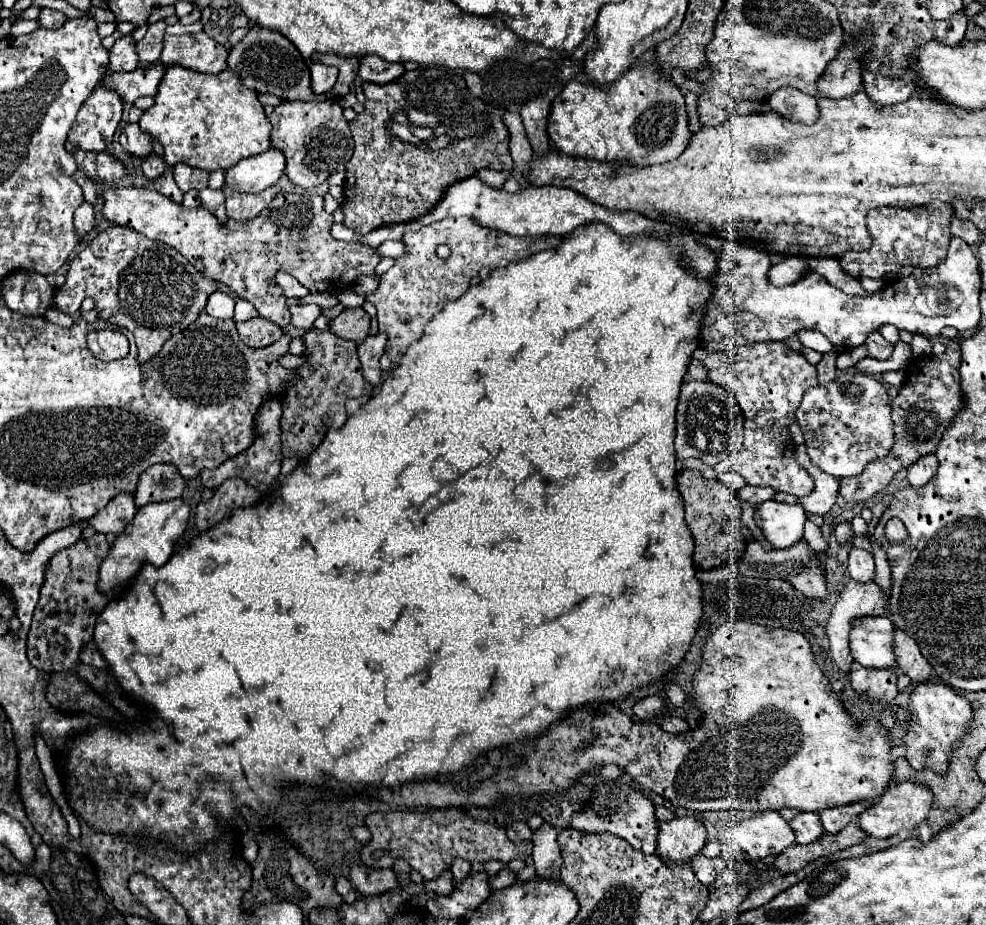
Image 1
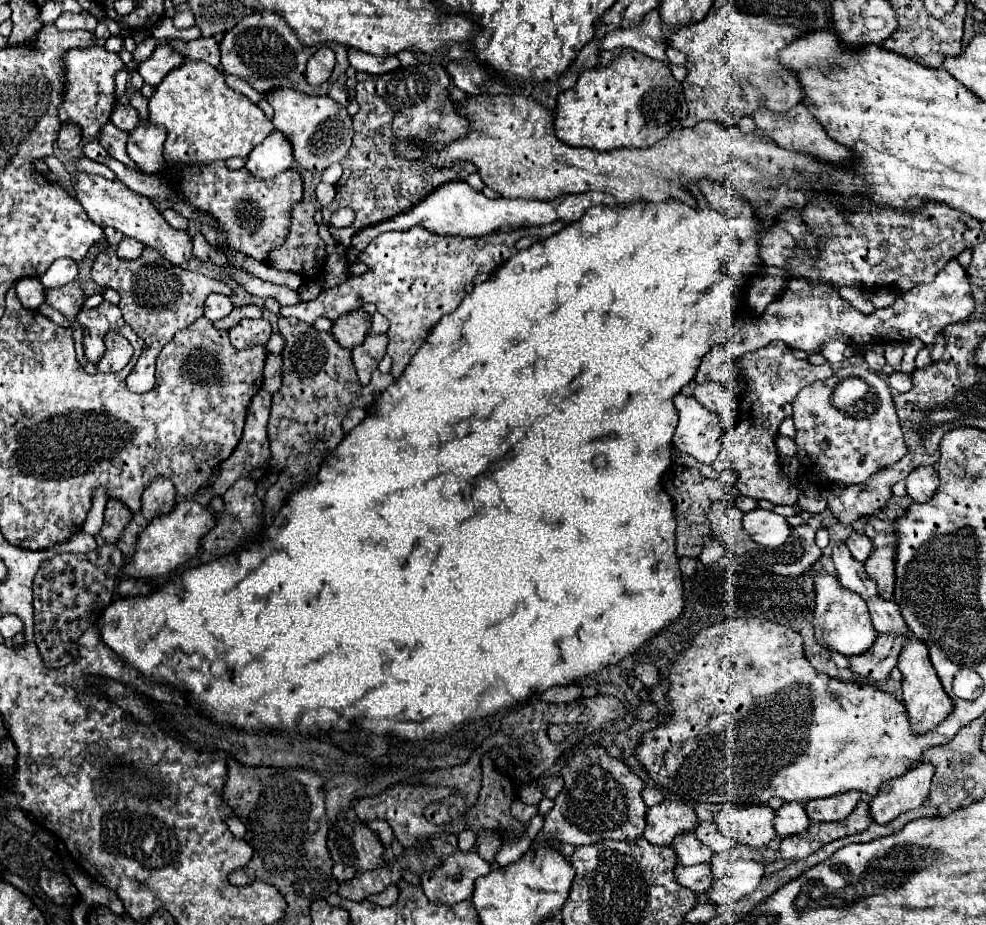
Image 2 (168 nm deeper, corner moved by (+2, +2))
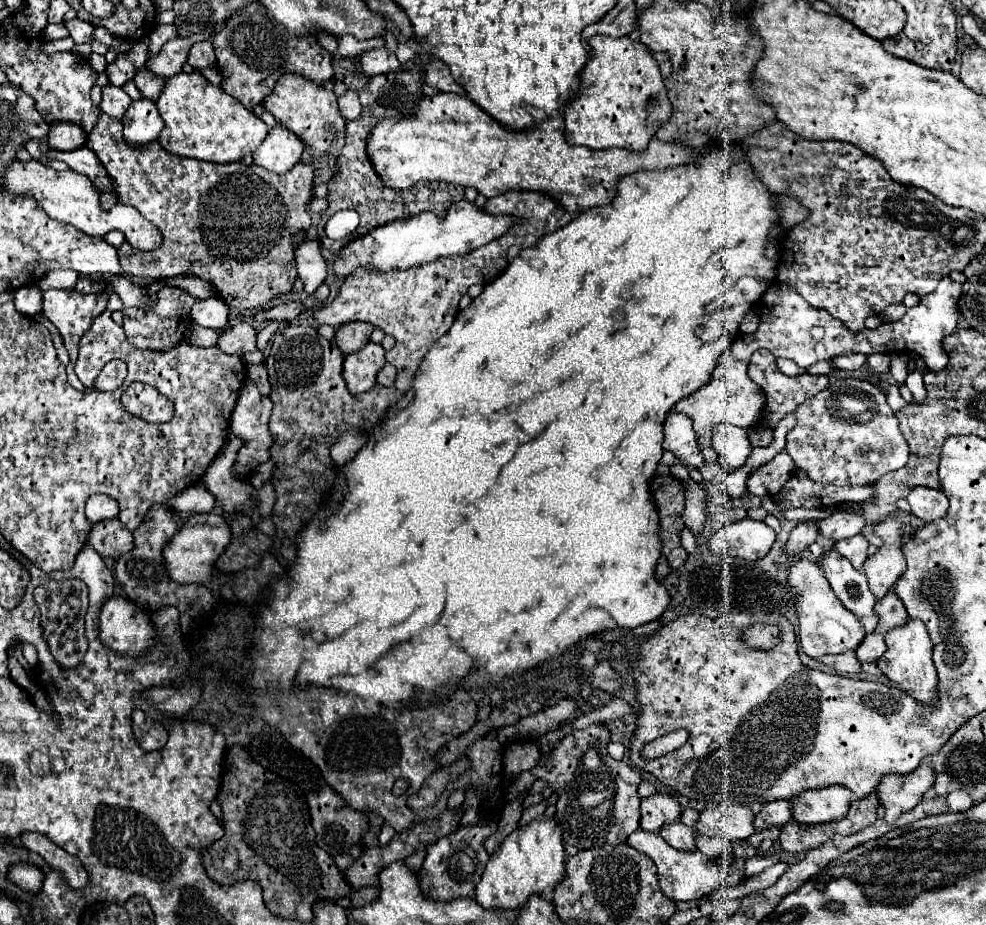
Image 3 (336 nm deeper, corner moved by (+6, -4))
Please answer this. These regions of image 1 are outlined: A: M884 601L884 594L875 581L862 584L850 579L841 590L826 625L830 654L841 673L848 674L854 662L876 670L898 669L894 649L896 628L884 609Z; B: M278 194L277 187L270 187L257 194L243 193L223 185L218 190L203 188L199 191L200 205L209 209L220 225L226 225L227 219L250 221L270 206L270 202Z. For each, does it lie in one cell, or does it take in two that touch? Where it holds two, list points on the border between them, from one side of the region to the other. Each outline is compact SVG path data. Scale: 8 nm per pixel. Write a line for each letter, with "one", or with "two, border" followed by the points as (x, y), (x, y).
A: two, border (887, 614), (861, 617), (852, 624), (848, 638), (851, 657), (854, 661)
B: two, border (222, 188), (225, 196), (225, 213), (228, 218)

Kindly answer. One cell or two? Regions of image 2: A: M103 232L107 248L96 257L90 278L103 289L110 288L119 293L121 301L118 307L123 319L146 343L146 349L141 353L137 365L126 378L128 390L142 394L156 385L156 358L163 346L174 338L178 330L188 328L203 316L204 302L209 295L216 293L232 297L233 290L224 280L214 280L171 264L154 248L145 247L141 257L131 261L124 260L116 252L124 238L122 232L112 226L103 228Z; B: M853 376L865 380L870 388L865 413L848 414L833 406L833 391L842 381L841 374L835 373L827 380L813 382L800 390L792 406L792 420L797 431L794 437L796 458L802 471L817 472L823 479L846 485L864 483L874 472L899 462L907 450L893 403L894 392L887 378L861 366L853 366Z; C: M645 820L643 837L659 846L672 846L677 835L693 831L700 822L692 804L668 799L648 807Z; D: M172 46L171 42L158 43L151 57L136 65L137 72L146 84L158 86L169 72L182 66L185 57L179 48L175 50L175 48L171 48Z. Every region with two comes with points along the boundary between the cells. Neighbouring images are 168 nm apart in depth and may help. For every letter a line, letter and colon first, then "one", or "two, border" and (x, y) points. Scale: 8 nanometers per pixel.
A: one
B: one
C: one
D: one

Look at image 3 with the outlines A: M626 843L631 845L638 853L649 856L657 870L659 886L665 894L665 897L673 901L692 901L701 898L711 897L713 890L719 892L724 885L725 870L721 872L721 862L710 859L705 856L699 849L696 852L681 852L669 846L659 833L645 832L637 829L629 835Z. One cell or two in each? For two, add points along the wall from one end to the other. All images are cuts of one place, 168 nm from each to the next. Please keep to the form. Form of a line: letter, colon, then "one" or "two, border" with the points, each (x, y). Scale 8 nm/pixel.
A: one

